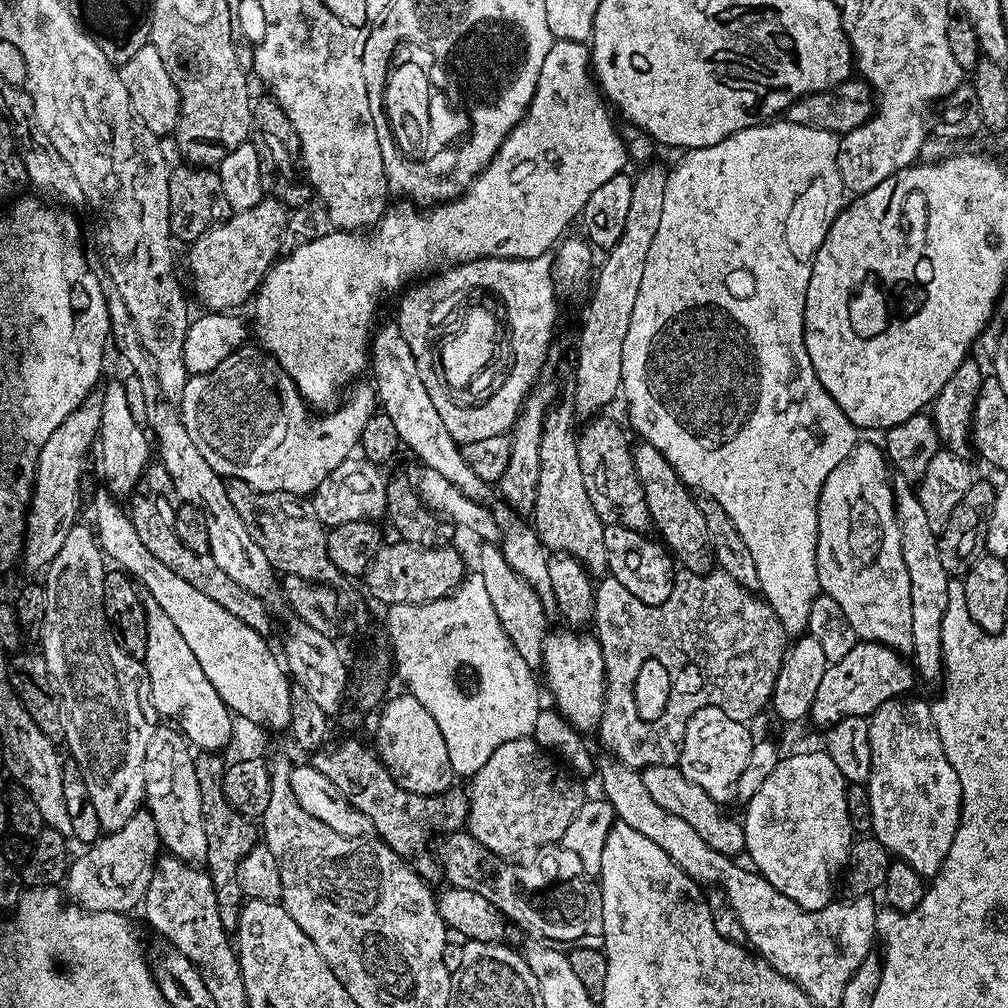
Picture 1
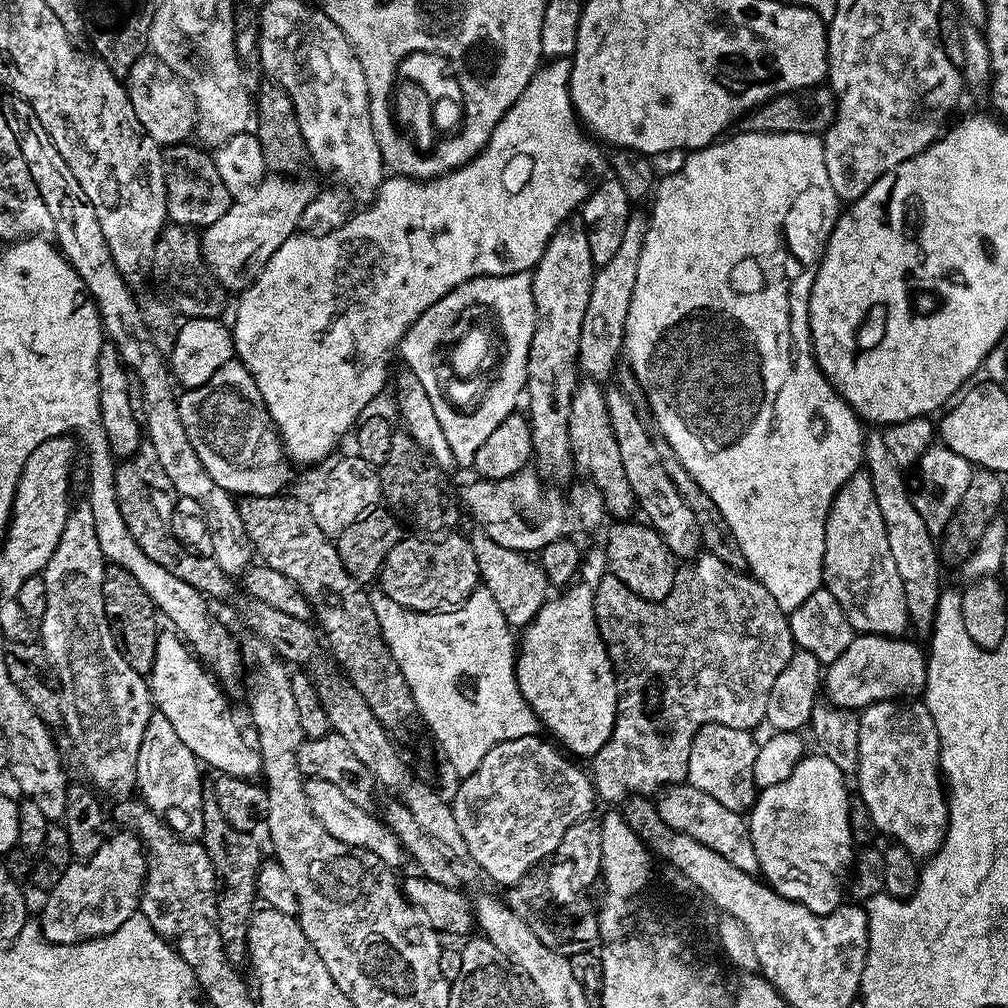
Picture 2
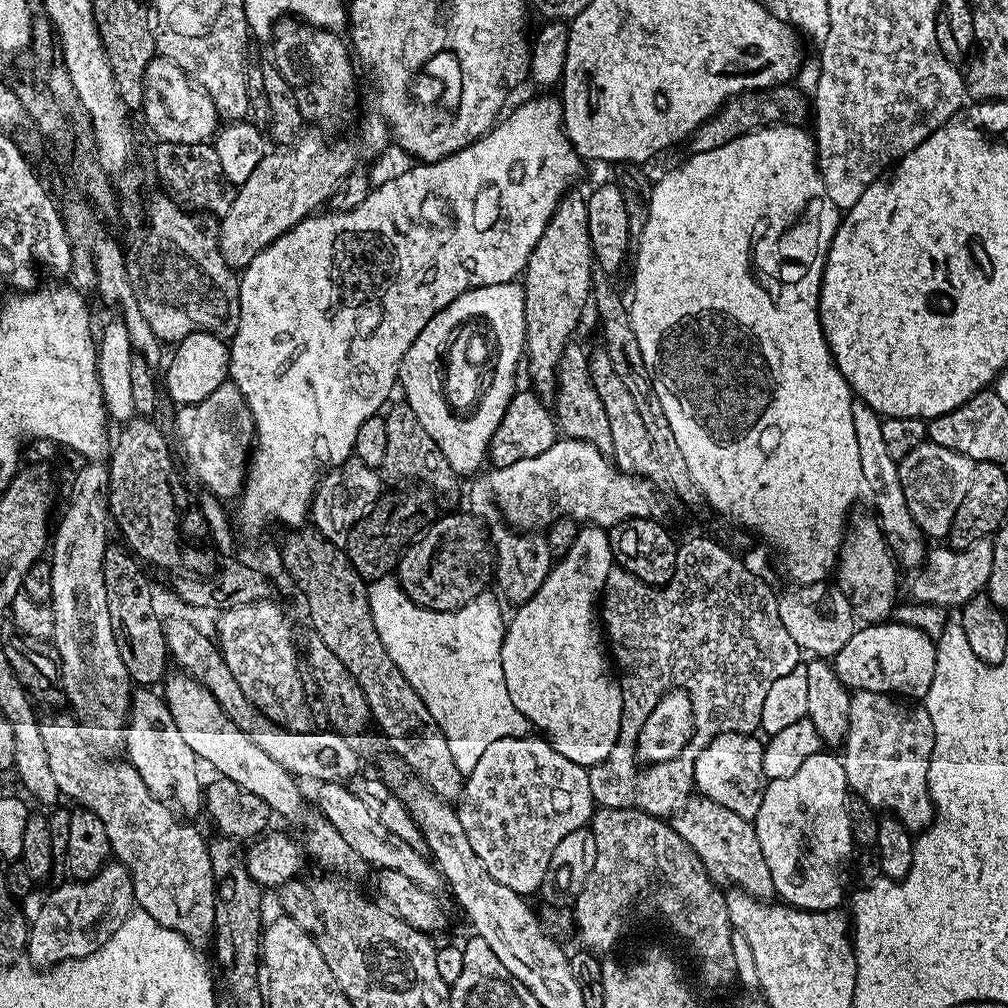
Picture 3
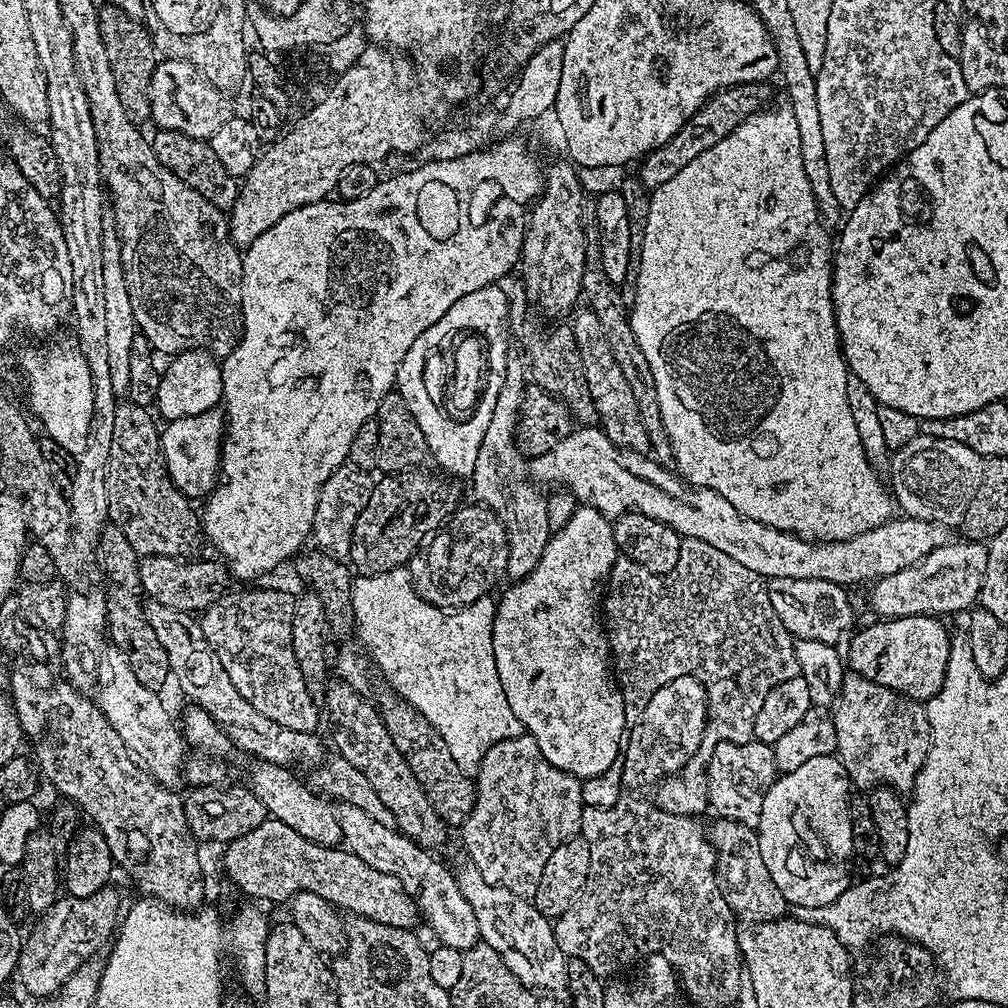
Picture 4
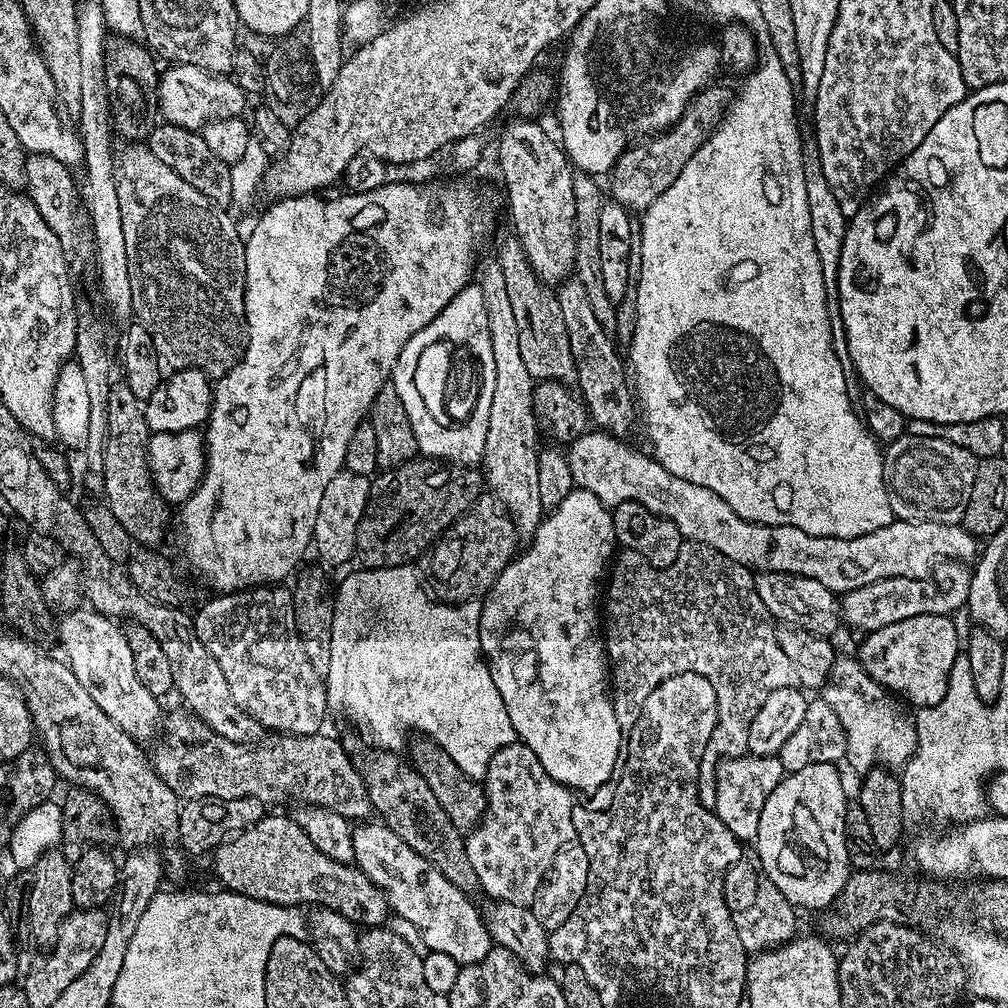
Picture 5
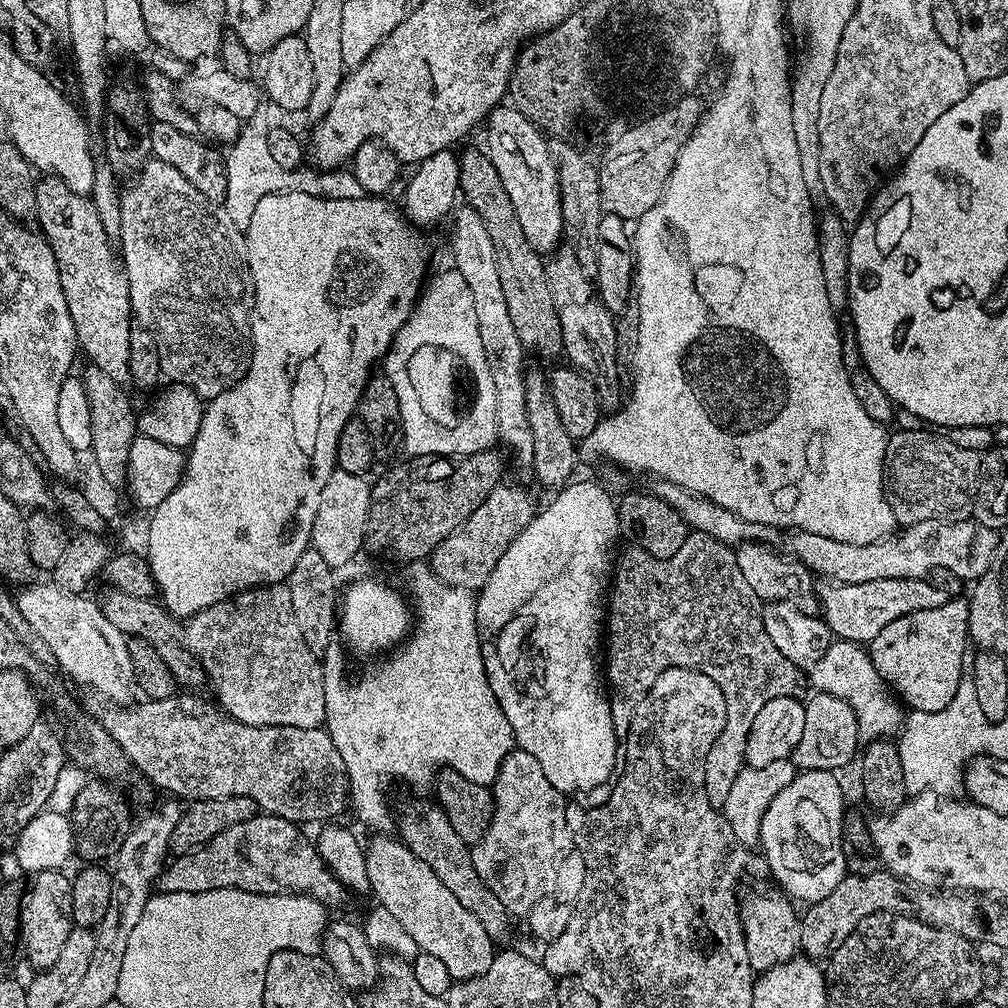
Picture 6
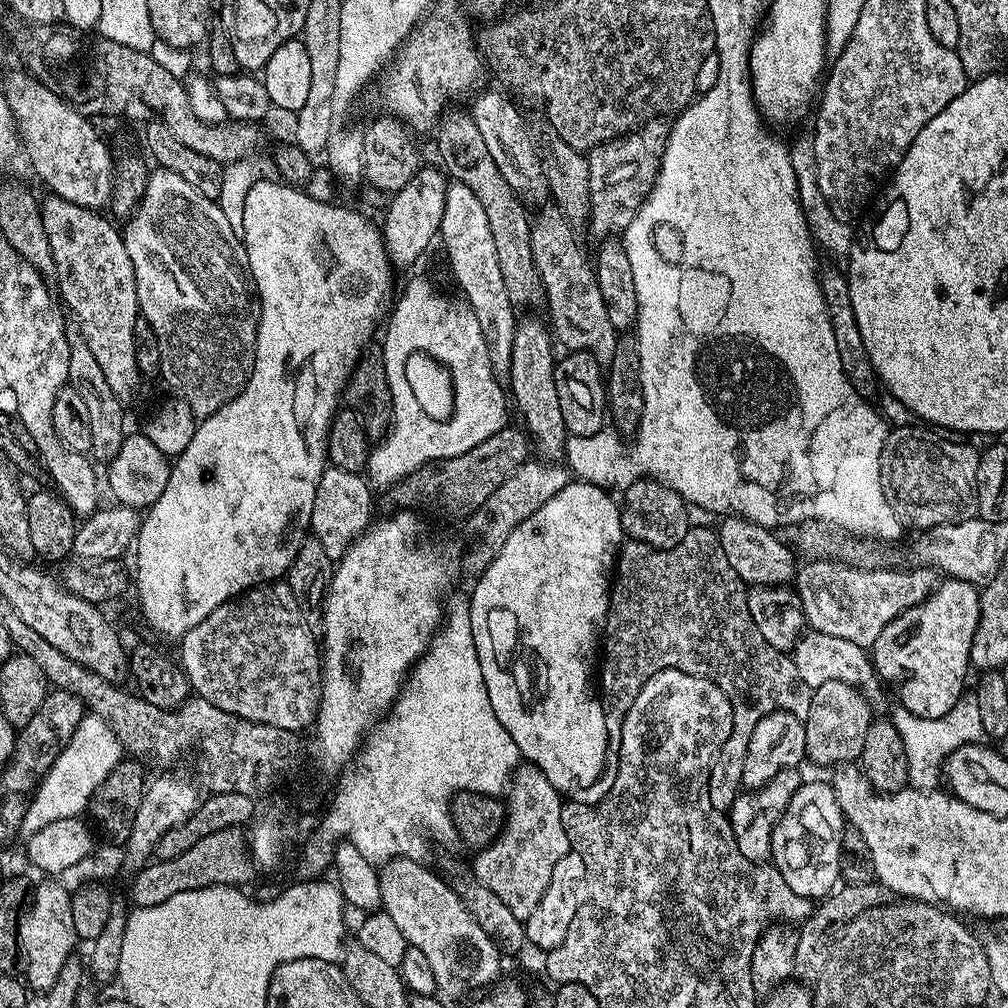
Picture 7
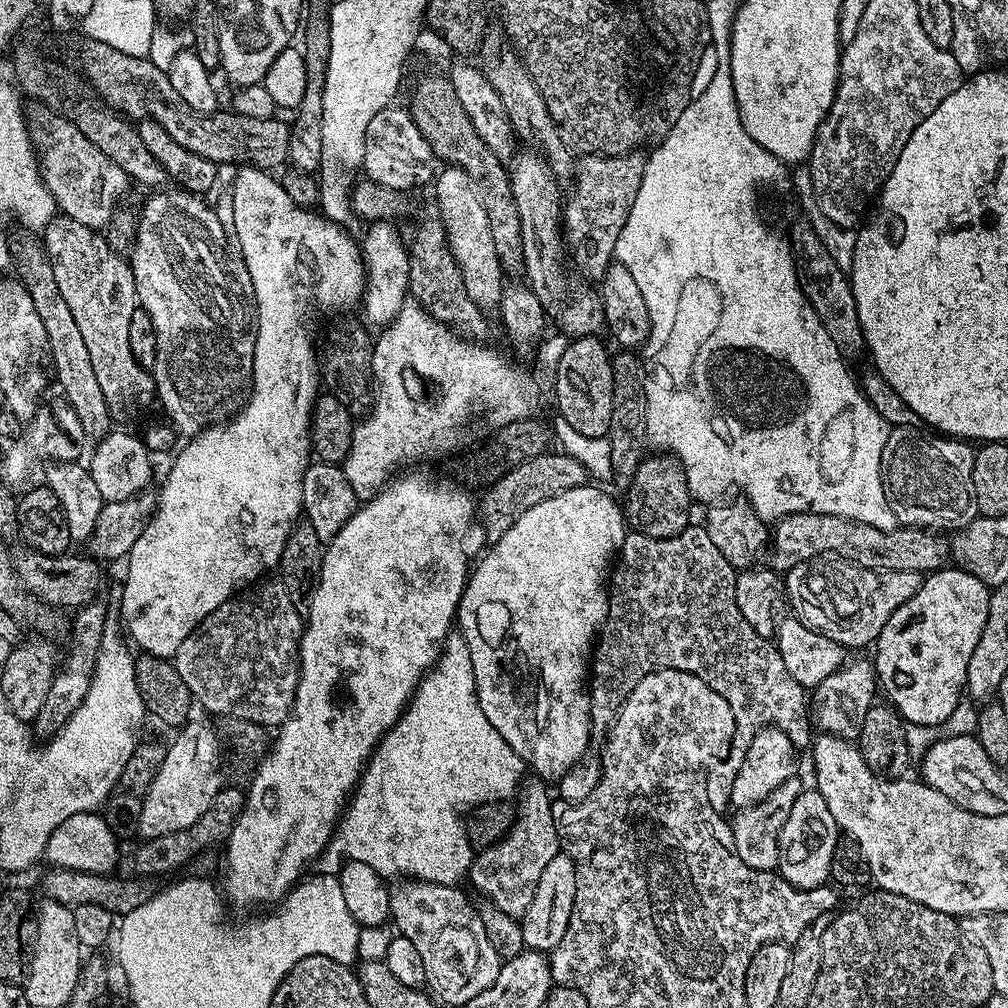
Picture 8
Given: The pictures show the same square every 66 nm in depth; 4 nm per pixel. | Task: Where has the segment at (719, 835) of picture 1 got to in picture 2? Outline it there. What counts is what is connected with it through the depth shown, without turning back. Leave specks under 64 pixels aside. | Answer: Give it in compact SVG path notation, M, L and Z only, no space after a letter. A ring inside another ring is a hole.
M687 782L670 784L659 793L658 798L660 800L655 801L656 809L666 827L673 828L676 832L685 832L686 835L702 842L702 846L710 846L714 854L722 854L722 858L726 858L726 862L734 862L738 870L753 874L760 872L758 854L754 854L754 842L748 822L741 813L722 806L722 802L710 798L710 794Z

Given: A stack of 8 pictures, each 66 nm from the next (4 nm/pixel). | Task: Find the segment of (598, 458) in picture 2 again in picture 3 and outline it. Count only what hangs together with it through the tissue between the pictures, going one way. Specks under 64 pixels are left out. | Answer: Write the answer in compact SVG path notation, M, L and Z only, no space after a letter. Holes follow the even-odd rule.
M571 342L565 347L557 366L554 415L559 431L567 439L589 440L600 452L608 454L612 450L610 421L606 419L606 410L602 407L602 398L598 398L598 390L594 390L594 378L590 378L589 355L589 349L584 349L577 342Z

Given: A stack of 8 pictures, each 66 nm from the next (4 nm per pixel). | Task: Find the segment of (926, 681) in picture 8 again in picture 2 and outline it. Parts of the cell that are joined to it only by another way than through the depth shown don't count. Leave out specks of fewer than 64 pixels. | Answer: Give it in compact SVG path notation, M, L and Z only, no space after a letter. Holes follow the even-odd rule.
M856 634L853 635L850 646L846 646L846 650L842 650L842 654L838 654L838 658L834 663L827 665L826 671L822 676L822 688L826 693L828 691L827 699L831 703L838 705L840 708L851 708L853 710L863 710L869 708L871 704L877 704L879 700L894 700L897 698L916 698L921 695L926 686L926 674L928 673L928 658L923 647L920 648L914 641L909 638L901 638L899 636L877 636L875 634Z

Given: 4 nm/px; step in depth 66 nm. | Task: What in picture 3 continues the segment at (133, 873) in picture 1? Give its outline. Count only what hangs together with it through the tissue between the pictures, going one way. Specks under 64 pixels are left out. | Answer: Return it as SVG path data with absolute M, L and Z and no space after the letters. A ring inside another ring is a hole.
M109 862L97 876L67 883L45 898L44 905L36 912L36 921L31 921L26 956L33 960L29 960L33 965L55 966L64 960L81 960L84 956L94 954L110 937L116 935L118 926L122 926L122 922L126 922L128 915L134 911L134 886L122 863Z

